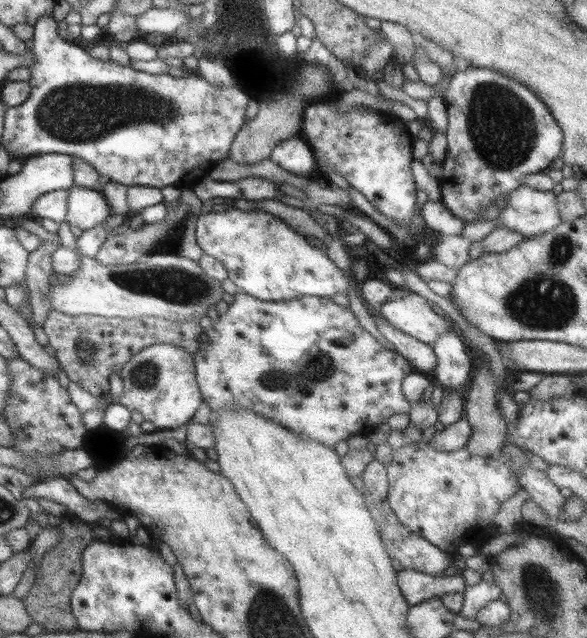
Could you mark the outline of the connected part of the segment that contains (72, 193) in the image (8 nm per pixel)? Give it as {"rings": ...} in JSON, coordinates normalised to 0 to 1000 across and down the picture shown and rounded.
{"rings":[[[124,290],[114,298],[114,339],[111,348],[136,361],[150,361],[174,350],[186,337],[187,324],[165,298]]]}

